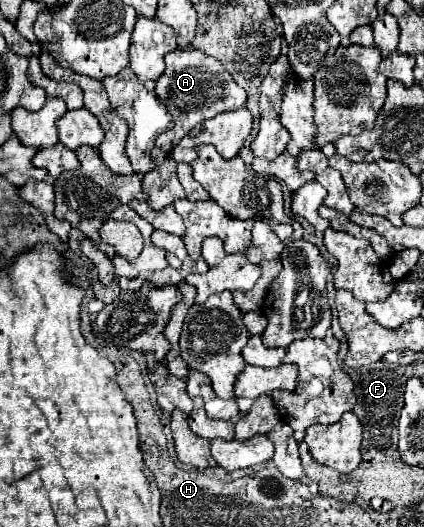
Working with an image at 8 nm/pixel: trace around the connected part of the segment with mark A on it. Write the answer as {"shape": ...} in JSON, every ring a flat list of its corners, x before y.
{"shape":[[177,49,173,53,167,53,165,65,167,65,165,73,157,79,155,93,161,99,161,103,167,107,167,111,171,113,175,125,173,129,161,133,155,141,157,147,163,151,171,151,197,123,205,119,213,119,215,115,223,111,241,109,247,101,245,89,241,89,235,83,235,79,225,71,225,67,217,59,197,49]]}

